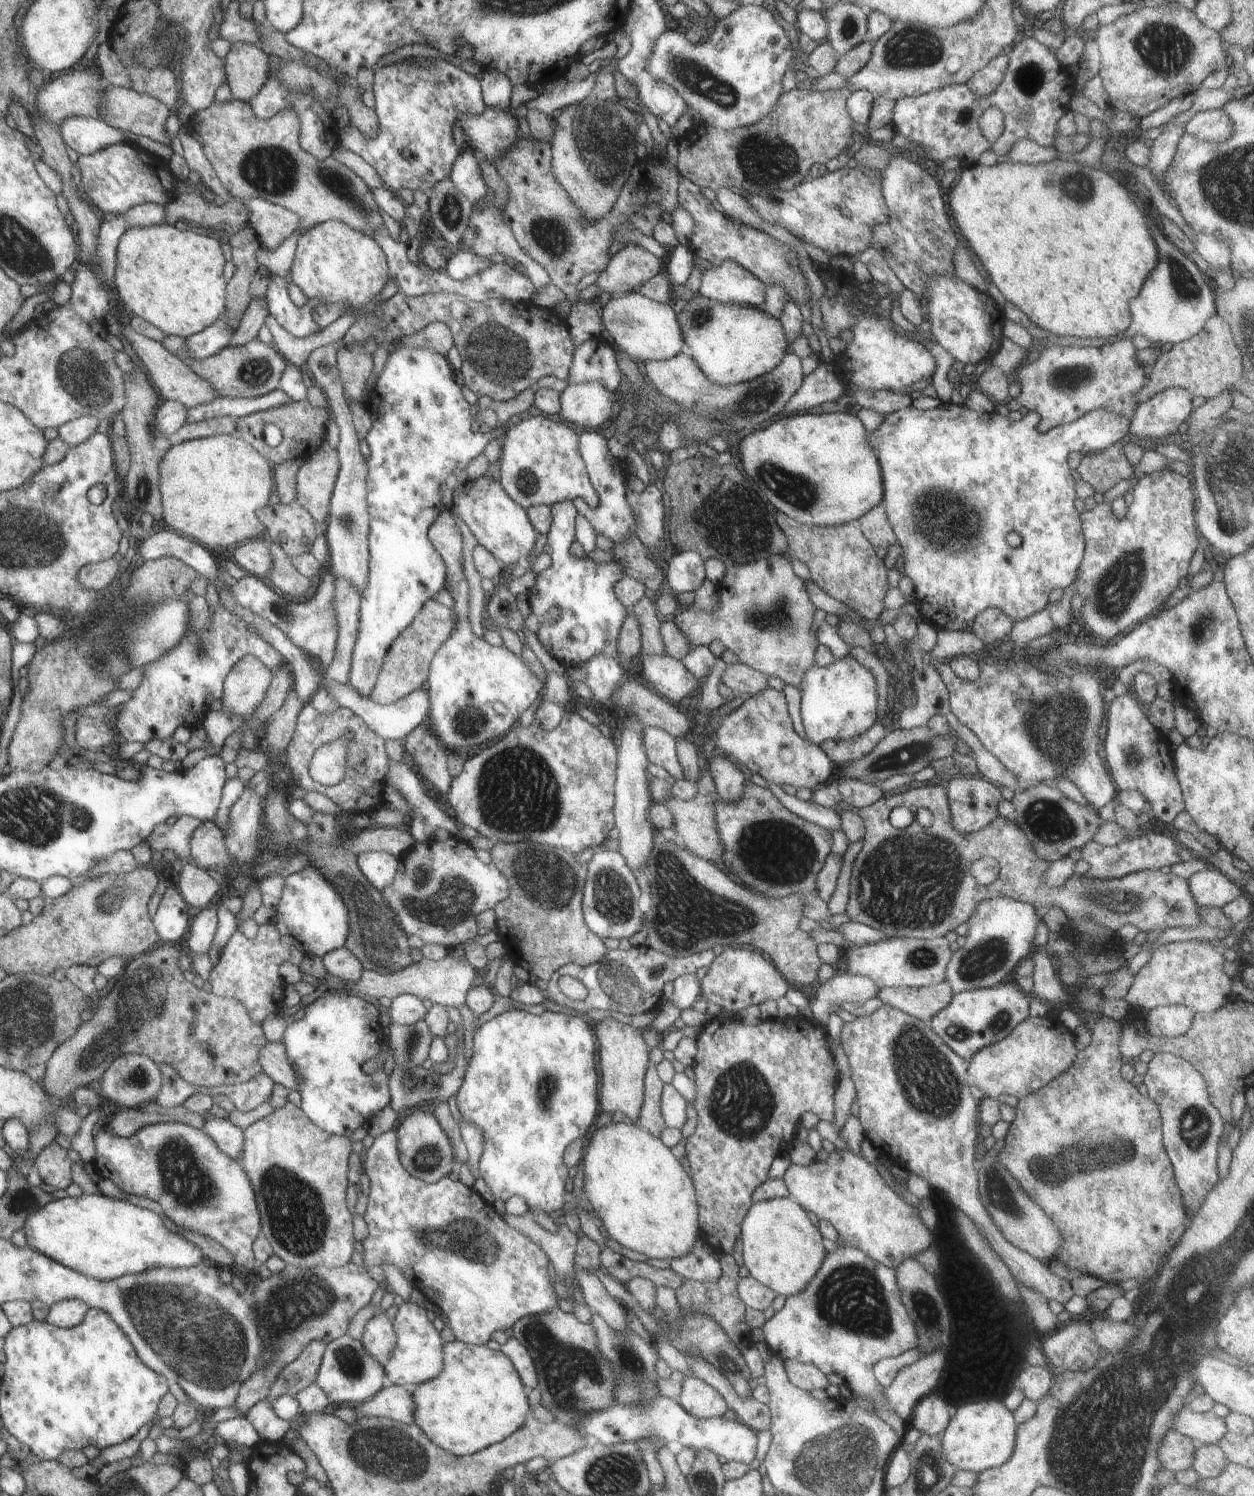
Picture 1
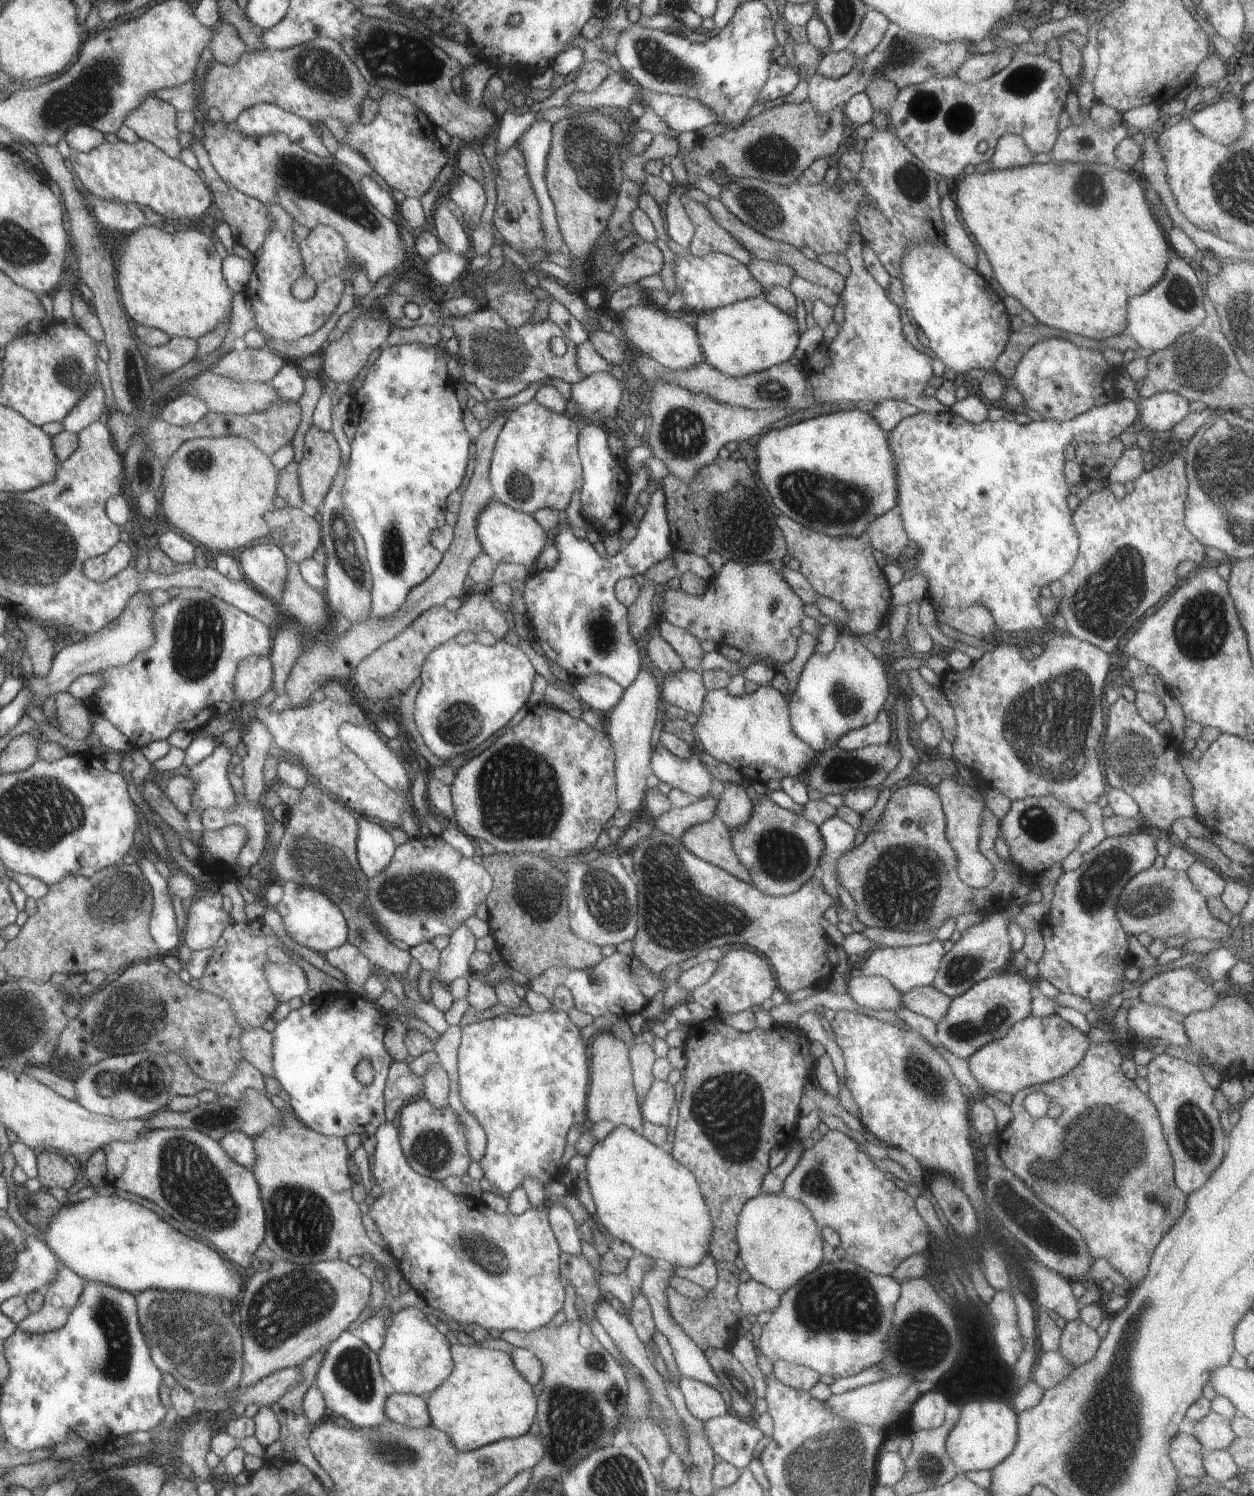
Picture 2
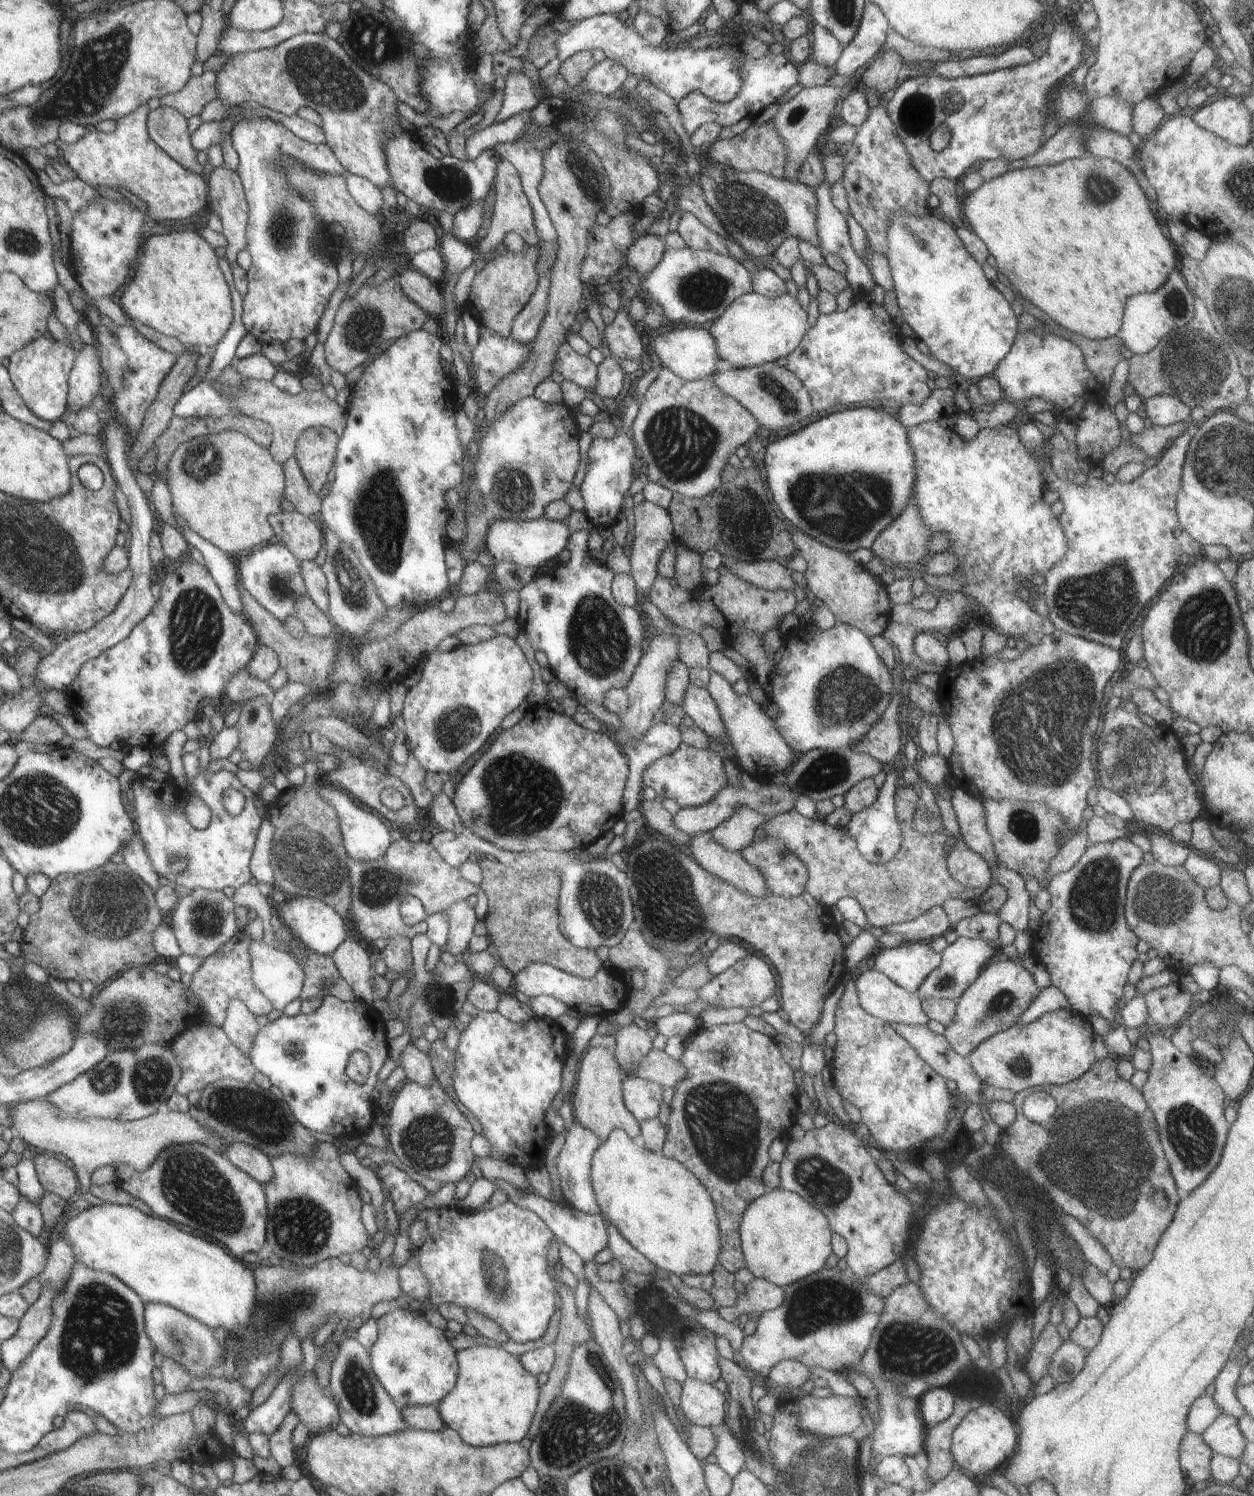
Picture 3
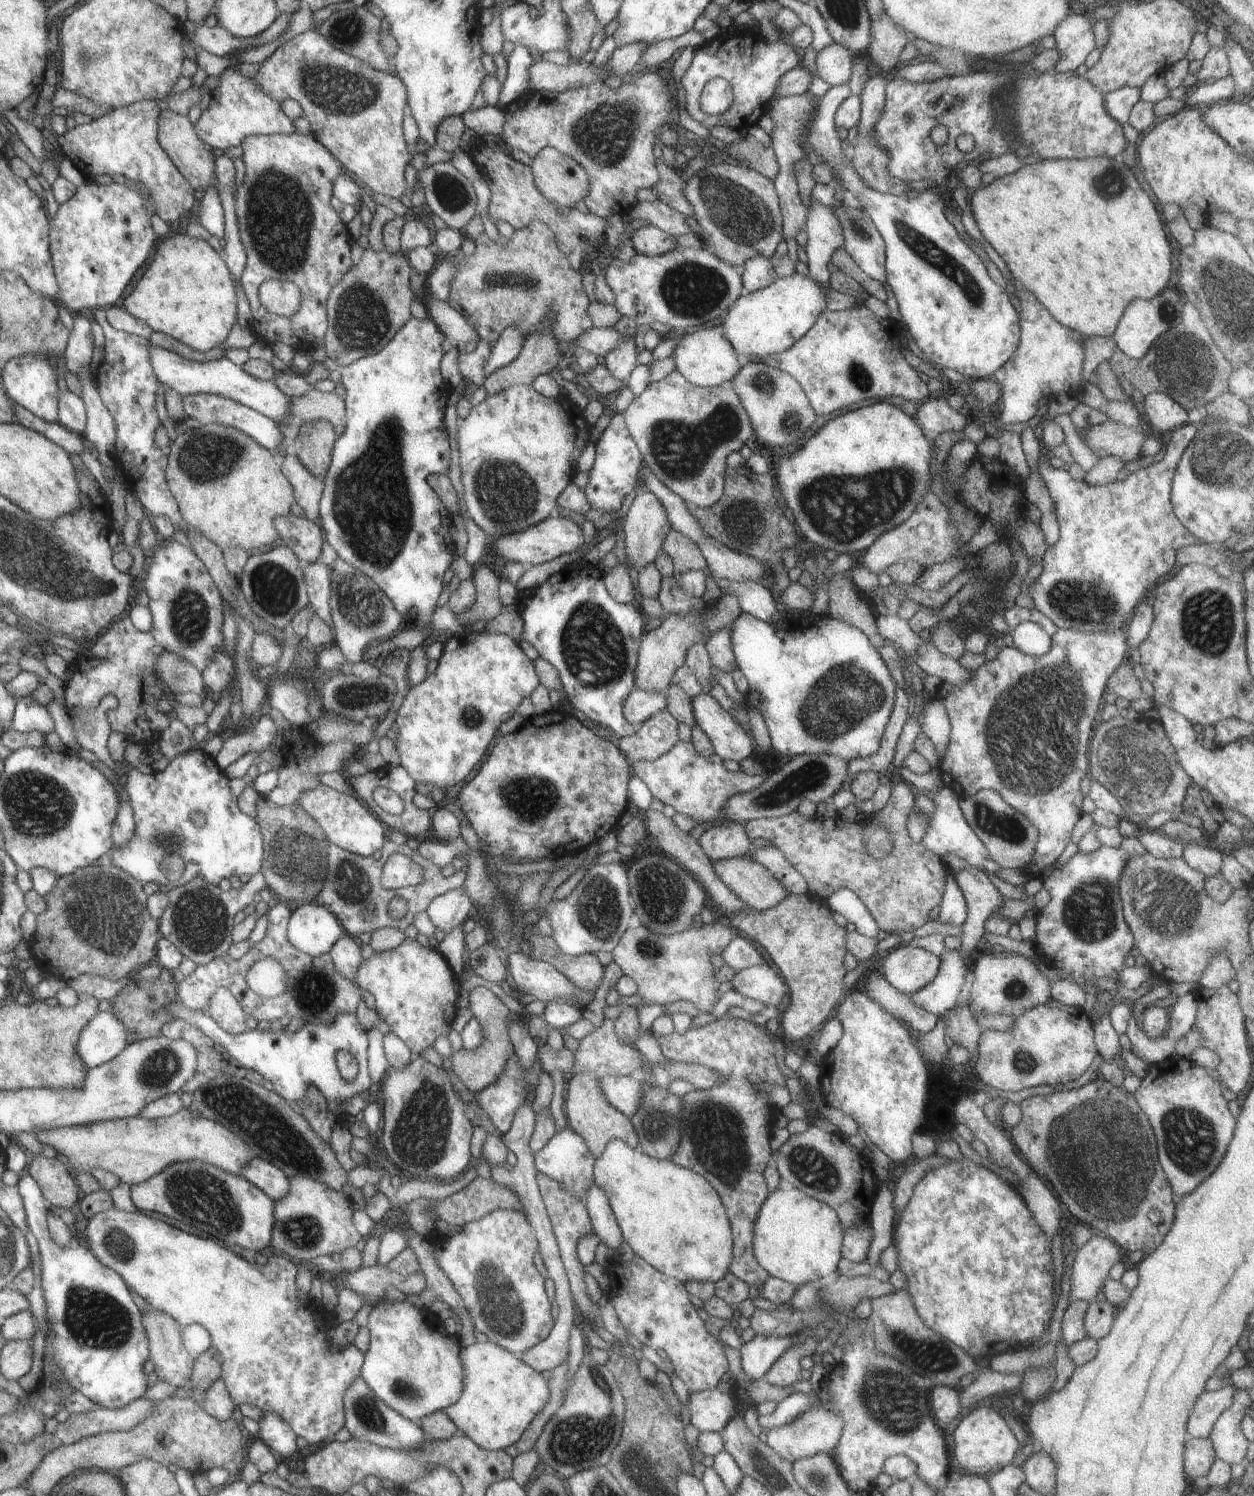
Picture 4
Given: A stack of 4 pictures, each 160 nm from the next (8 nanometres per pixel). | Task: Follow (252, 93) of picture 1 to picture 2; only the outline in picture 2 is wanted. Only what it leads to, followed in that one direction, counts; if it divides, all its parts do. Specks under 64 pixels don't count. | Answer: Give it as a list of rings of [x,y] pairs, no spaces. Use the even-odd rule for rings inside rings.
[[[222,22],[218,23],[209,48],[216,63],[229,67],[236,65],[240,58],[250,50],[239,31],[231,24],[222,24]]]

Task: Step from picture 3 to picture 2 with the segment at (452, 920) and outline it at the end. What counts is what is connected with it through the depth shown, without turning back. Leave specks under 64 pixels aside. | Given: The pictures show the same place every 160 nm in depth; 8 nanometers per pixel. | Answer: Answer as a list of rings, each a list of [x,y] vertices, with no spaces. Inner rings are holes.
[[[456,932],[451,937],[450,946],[441,951],[441,957],[439,958],[440,966],[438,966],[436,972],[431,972],[431,980],[435,976],[441,984],[446,984],[446,986],[450,988],[450,984],[452,984],[452,981],[456,980],[456,978],[468,978],[468,976],[472,976],[473,973],[469,960],[472,953],[477,950],[476,944],[477,939],[472,932]]]

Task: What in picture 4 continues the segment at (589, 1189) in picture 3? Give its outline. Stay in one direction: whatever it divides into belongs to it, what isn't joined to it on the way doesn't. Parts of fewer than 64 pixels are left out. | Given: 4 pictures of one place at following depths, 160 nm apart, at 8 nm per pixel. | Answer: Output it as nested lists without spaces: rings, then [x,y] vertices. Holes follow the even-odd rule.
[[[570,1127],[557,1131],[542,1150],[534,1153],[536,1170],[562,1184],[569,1193],[581,1201],[585,1200],[588,1189],[595,1182],[595,1160],[586,1141]]]

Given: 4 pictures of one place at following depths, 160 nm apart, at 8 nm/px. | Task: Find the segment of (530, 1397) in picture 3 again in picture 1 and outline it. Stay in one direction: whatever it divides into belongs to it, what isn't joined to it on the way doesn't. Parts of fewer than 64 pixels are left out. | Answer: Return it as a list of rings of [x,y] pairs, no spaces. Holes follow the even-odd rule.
[[[452,1341],[444,1349],[444,1368],[433,1379],[412,1387],[388,1384],[367,1401],[355,1406],[358,1416],[386,1417],[406,1424],[414,1423],[428,1435],[436,1446],[443,1448],[455,1457],[478,1453],[490,1445],[510,1437],[526,1421],[528,1400],[524,1396],[524,1385],[520,1382],[514,1363],[502,1351],[489,1349],[486,1345],[471,1345],[462,1341]]]

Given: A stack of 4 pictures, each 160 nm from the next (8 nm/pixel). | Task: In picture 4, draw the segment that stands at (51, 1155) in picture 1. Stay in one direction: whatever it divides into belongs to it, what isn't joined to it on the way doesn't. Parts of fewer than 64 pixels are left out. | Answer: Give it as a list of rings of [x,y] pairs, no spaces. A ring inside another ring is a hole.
[[[39,1154],[31,1156],[27,1172],[40,1186],[44,1198],[54,1208],[70,1209],[80,1198],[74,1176],[68,1168],[58,1160],[58,1157],[46,1158]]]

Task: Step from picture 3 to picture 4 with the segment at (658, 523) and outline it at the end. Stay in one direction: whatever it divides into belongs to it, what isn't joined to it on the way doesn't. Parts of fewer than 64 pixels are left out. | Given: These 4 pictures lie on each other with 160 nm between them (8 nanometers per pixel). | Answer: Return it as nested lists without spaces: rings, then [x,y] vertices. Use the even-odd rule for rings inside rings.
[[[649,490],[639,493],[631,502],[625,519],[622,522],[624,530],[625,551],[628,564],[632,564],[638,571],[654,563],[662,552],[662,543],[667,534],[673,529],[668,520],[667,512],[655,494]]]

